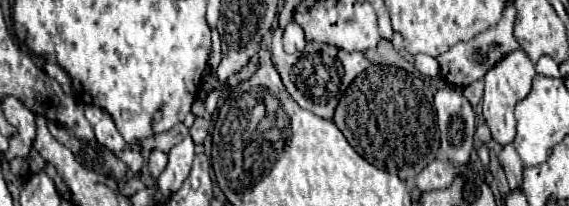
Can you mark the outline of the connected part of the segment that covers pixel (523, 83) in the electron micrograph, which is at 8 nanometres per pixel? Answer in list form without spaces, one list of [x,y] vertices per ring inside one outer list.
[[[513,51],[511,55],[507,55],[501,63],[497,63],[485,77],[485,95],[483,95],[483,117],[491,129],[493,139],[499,145],[509,145],[515,139],[515,115],[513,109],[519,101],[523,101],[523,97],[527,97],[527,93],[531,91],[531,83],[535,77],[535,67],[531,63],[531,59],[527,57],[527,53],[523,51]]]

